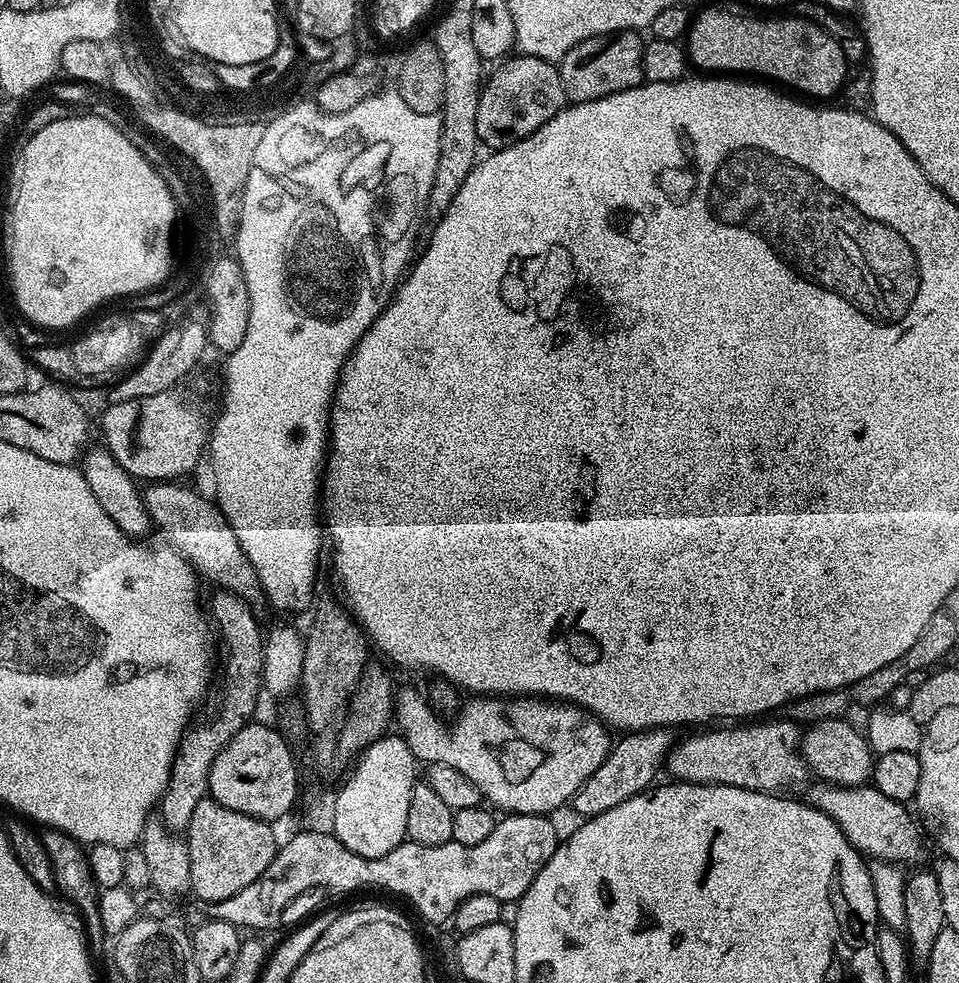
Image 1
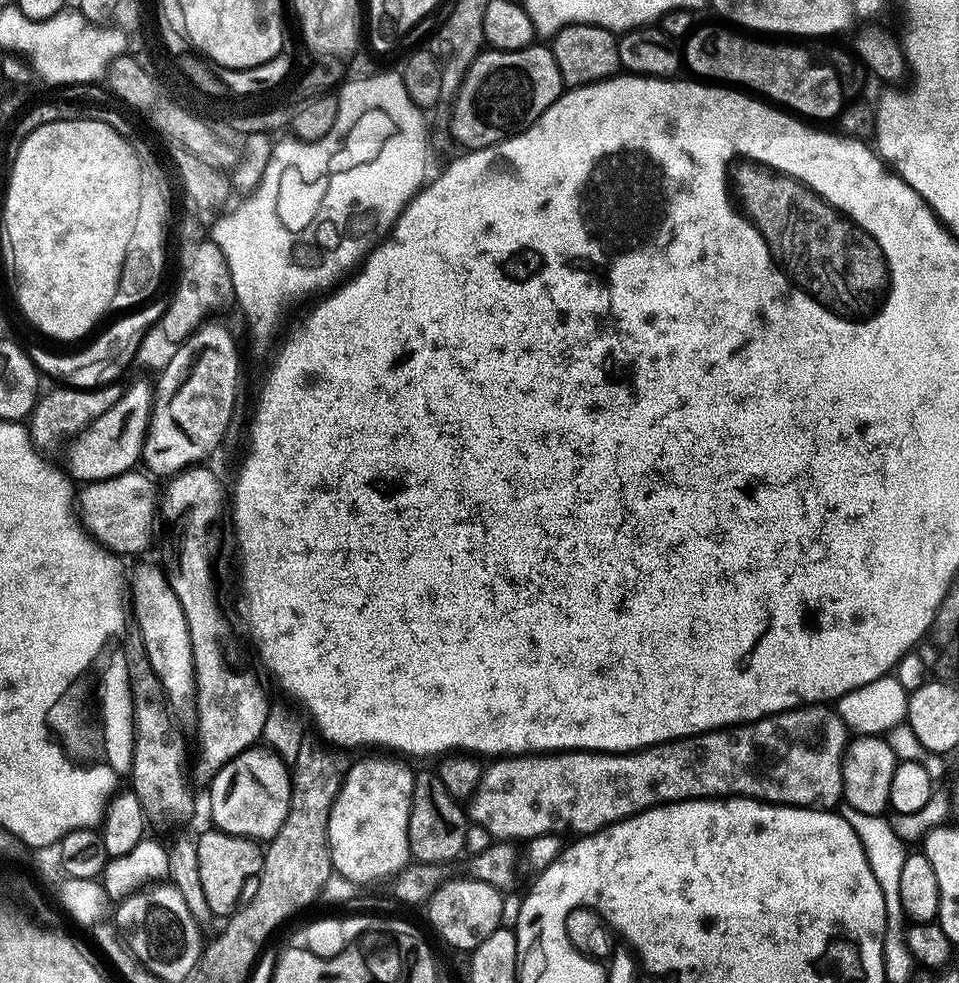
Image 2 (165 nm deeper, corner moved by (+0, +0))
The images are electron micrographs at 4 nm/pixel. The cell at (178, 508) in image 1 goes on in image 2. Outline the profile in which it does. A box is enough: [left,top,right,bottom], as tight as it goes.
[77,469,160,555]

